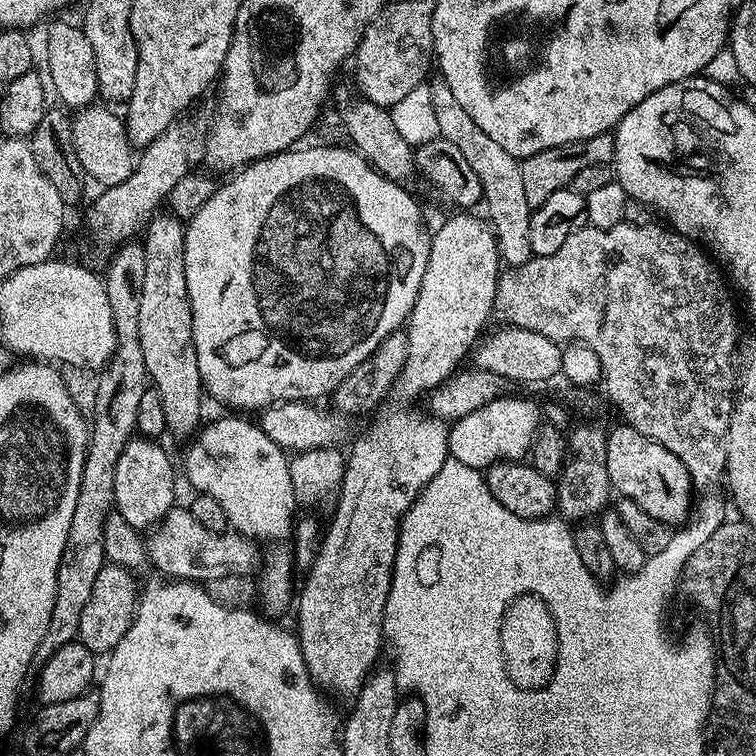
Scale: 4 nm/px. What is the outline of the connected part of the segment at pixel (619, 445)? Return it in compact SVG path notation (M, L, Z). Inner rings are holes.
M628 423L618 424L613 432L607 433L606 442L606 470L613 489L623 499L638 502L638 506L642 506L650 518L658 518L669 526L683 525L694 508L694 485L687 473L687 466L670 450L644 437Z

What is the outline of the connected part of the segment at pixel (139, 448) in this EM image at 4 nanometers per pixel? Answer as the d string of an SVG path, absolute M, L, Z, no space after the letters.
M133 438L126 442L125 449L119 455L117 466L114 471L114 494L115 511L122 514L122 518L126 518L126 522L130 522L130 526L134 526L137 530L151 530L160 521L164 519L169 510L177 503L176 500L176 476L178 480L178 472L172 469L172 460L168 457L166 449L152 438Z

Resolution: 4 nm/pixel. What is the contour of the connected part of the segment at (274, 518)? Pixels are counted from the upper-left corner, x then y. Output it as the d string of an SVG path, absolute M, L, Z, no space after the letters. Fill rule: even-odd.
M228 414L232 416L224 416L221 420L216 420L213 424L205 423L203 427L195 433L192 445L184 452L184 472L182 468L182 476L189 480L190 483L196 487L197 493L209 496L217 500L222 506L222 510L226 510L226 518L228 519L231 531L239 532L241 536L246 536L250 540L257 542L263 542L263 540L284 540L293 535L294 521L297 519L298 513L298 501L294 494L294 482L290 482L290 456L285 449L280 448L276 443L269 438L260 428L259 423L253 422L252 424L248 420L243 420L243 415L240 414Z

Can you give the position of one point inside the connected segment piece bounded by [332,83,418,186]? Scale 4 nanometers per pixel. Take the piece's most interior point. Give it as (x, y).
(371, 129)

